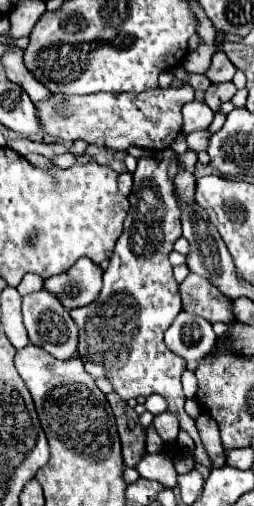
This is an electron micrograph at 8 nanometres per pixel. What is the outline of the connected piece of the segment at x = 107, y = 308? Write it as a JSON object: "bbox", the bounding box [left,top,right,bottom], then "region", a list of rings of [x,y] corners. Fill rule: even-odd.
{"bbox":[70,149,211,469],"region":[[[164,149],[162,161],[152,157],[138,159],[132,193],[128,197],[130,209],[110,265],[102,275],[104,287],[94,303],[72,309],[70,317],[80,329],[78,355],[86,371],[94,379],[106,377],[122,399],[140,395],[148,397],[152,393],[162,395],[168,411],[178,415],[180,427],[194,439],[197,449],[193,451],[195,462],[211,469],[198,429],[184,413],[186,397],[180,385],[180,375],[186,369],[186,361],[174,355],[164,343],[164,331],[182,311],[178,283],[174,281],[172,267],[168,263],[168,253],[172,251],[174,241],[182,237],[180,209],[168,177],[168,167],[174,155],[176,153],[172,149]]]}

